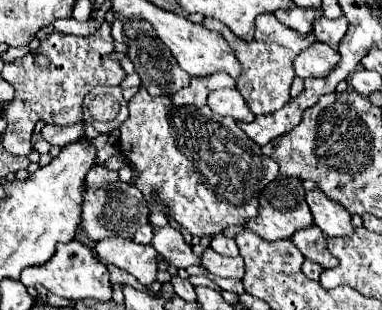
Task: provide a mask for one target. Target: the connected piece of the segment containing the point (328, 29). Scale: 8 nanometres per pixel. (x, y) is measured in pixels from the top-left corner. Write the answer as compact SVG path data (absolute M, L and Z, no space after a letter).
M320 17L314 21L314 35L316 35L316 41L320 43L326 43L330 45L332 49L338 49L344 33L348 29L348 21L346 17L338 17L338 19L326 19L326 17Z

